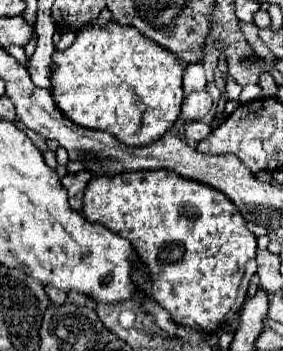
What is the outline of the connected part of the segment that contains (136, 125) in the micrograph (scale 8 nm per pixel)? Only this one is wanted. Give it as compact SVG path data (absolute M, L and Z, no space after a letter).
M110 21L106 27L90 25L80 29L76 41L68 49L52 55L52 95L60 111L76 125L108 131L122 145L132 147L158 141L176 123L184 99L182 75L184 65L168 53L168 49L160 49L160 45L148 41L138 29L116 25L116 21Z

